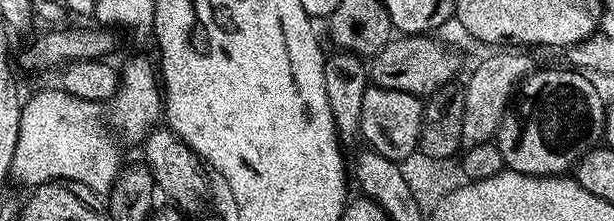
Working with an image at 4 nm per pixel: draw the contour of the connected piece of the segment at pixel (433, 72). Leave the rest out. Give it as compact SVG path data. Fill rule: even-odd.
M407 34L391 38L380 53L373 55L368 66L369 81L376 86L405 88L410 94L429 96L447 85L458 70L458 58L442 42L426 34Z

